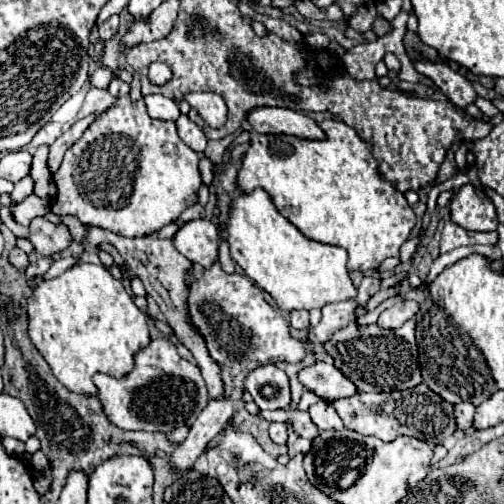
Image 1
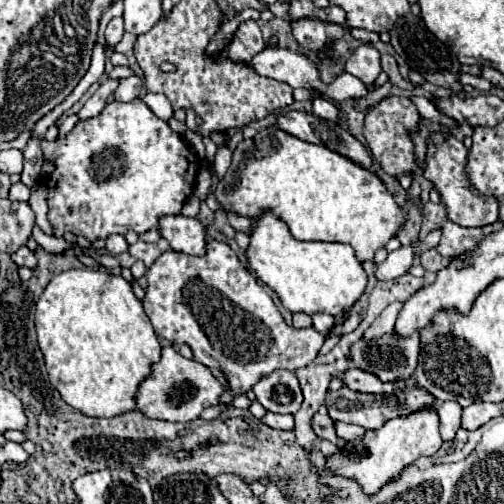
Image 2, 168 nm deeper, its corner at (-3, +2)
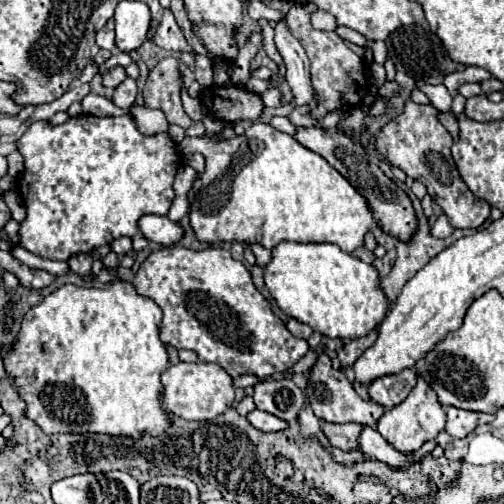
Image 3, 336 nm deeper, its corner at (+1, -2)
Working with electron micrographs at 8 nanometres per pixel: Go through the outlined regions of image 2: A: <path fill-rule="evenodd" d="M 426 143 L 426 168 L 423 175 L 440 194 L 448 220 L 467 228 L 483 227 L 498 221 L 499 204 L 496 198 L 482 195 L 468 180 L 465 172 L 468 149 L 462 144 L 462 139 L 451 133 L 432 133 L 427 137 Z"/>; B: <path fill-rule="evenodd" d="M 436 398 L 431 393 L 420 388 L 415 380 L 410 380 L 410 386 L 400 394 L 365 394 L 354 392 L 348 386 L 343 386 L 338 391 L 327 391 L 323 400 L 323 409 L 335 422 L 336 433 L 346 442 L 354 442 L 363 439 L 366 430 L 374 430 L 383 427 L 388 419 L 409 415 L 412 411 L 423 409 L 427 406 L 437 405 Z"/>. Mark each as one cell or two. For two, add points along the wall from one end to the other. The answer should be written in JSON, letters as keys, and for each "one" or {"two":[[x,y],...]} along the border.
{"A":"one","B":{"two":[[335,422],[342,421],[360,424],[367,429]]}}

